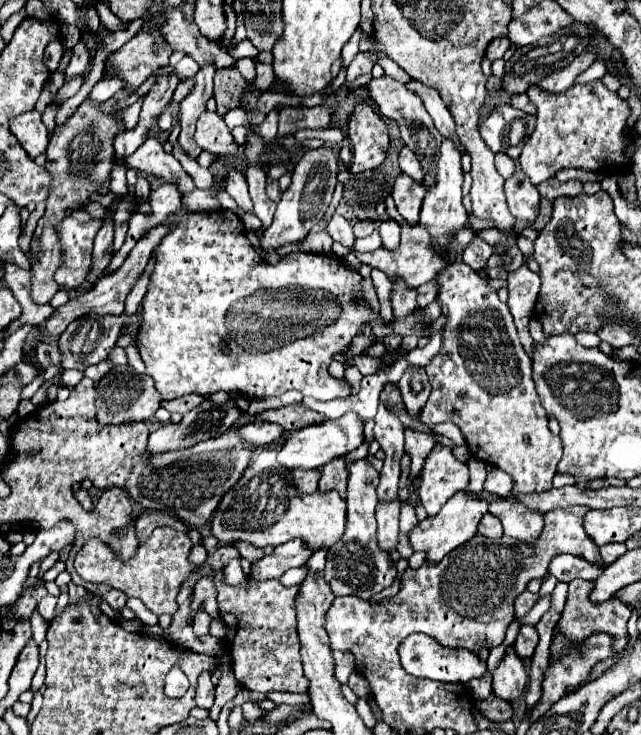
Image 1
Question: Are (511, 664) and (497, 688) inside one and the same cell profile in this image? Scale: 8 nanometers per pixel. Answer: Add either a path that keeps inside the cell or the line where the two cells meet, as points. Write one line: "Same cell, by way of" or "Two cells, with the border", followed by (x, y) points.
Same cell, by way of (509, 677), (499, 688)

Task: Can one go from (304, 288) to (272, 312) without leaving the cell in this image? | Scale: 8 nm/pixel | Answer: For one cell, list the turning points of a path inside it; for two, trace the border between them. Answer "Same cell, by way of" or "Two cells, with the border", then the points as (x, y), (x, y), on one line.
Same cell, by way of (288, 299)

